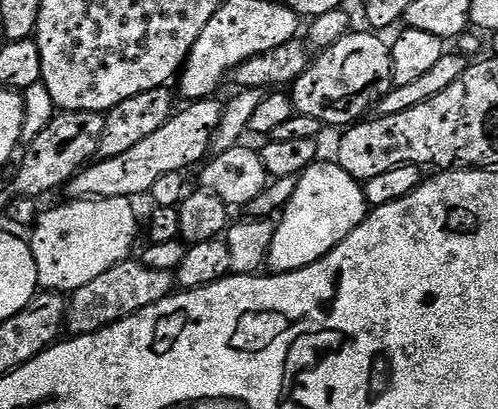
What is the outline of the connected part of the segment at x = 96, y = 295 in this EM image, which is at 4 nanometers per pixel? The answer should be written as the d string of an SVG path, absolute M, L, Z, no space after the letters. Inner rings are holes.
M138 258L121 260L116 266L112 266L112 270L104 270L100 278L88 282L88 286L80 286L80 290L72 293L66 305L65 331L71 337L99 332L144 311L156 302L164 302L164 298L171 296L175 288L175 273L152 270Z

